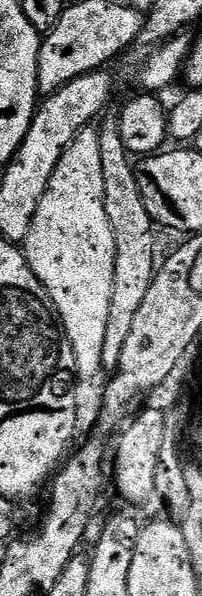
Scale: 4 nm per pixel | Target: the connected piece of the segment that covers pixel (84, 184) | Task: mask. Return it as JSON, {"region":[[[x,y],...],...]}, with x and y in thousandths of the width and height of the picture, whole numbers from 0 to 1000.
{"region":[[[436,211],[337,243],[277,290],[257,290],[257,304],[238,304],[238,324],[198,337],[119,409],[139,445],[257,498],[406,626],[510,621],[515,559],[535,554],[554,458],[574,451],[574,404],[515,347],[485,223],[480,211]]]}

